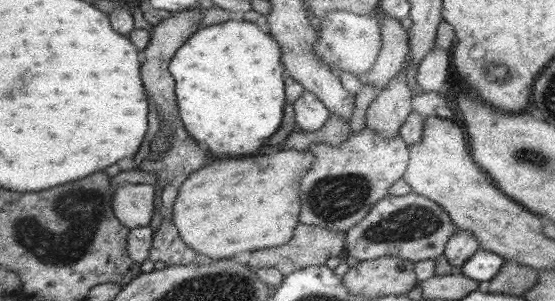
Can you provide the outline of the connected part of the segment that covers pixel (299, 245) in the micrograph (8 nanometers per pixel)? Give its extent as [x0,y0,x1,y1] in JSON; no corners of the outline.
[246,224,346,276]

